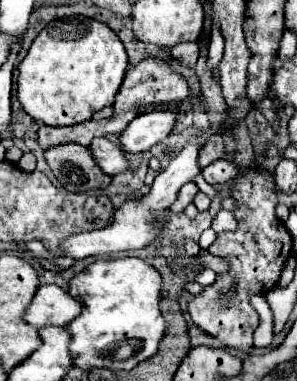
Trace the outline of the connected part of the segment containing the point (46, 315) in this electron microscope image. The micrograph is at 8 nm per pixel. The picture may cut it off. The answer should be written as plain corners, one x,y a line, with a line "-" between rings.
44,284
38,288
30,310
26,310
26,322
38,328
68,326
74,318
80,316
80,312
82,304
70,296
68,290
54,284

